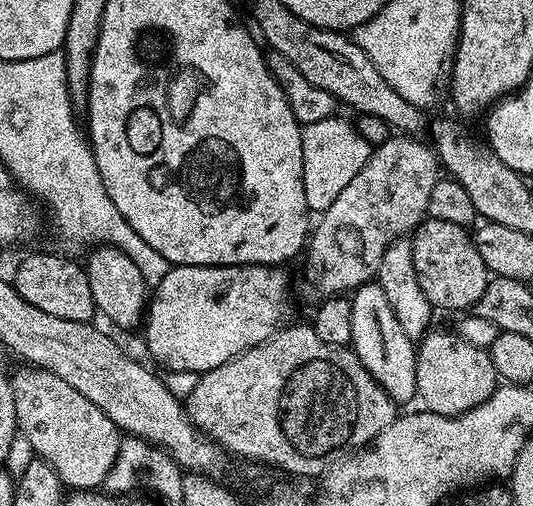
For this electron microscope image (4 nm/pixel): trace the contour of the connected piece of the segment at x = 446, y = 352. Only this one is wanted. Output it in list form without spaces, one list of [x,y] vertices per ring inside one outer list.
[[[430,330],[416,345],[417,396],[428,411],[440,416],[462,416],[475,406],[487,402],[499,386],[499,377],[488,351],[469,345],[452,331]]]

